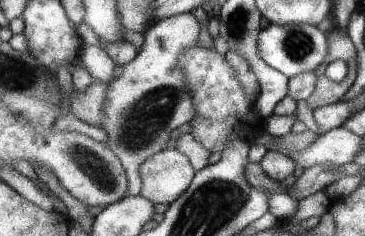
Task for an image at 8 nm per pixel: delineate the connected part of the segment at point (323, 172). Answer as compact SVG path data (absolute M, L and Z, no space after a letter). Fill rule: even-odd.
M318 163L314 167L305 169L292 187L286 186L286 191L297 200L310 197L318 191L326 194L328 187L347 176L342 166L340 163L326 163L326 165Z

